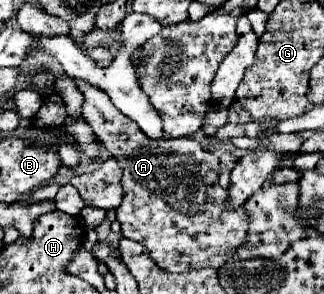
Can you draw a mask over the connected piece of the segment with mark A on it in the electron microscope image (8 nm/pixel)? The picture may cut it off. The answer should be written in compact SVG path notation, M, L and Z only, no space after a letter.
M82 79L74 81L84 95L84 121L94 129L94 135L102 141L102 145L112 153L112 157L116 157L118 165L122 167L124 197L120 207L116 209L116 219L122 225L122 235L126 239L142 243L148 249L150 257L156 261L156 265L170 273L184 273L202 267L222 267L228 261L228 257L232 257L236 249L248 239L250 219L244 205L238 209L228 207L228 191L218 185L218 157L190 137L150 139L130 117L122 115L114 107L110 97L102 89Z

